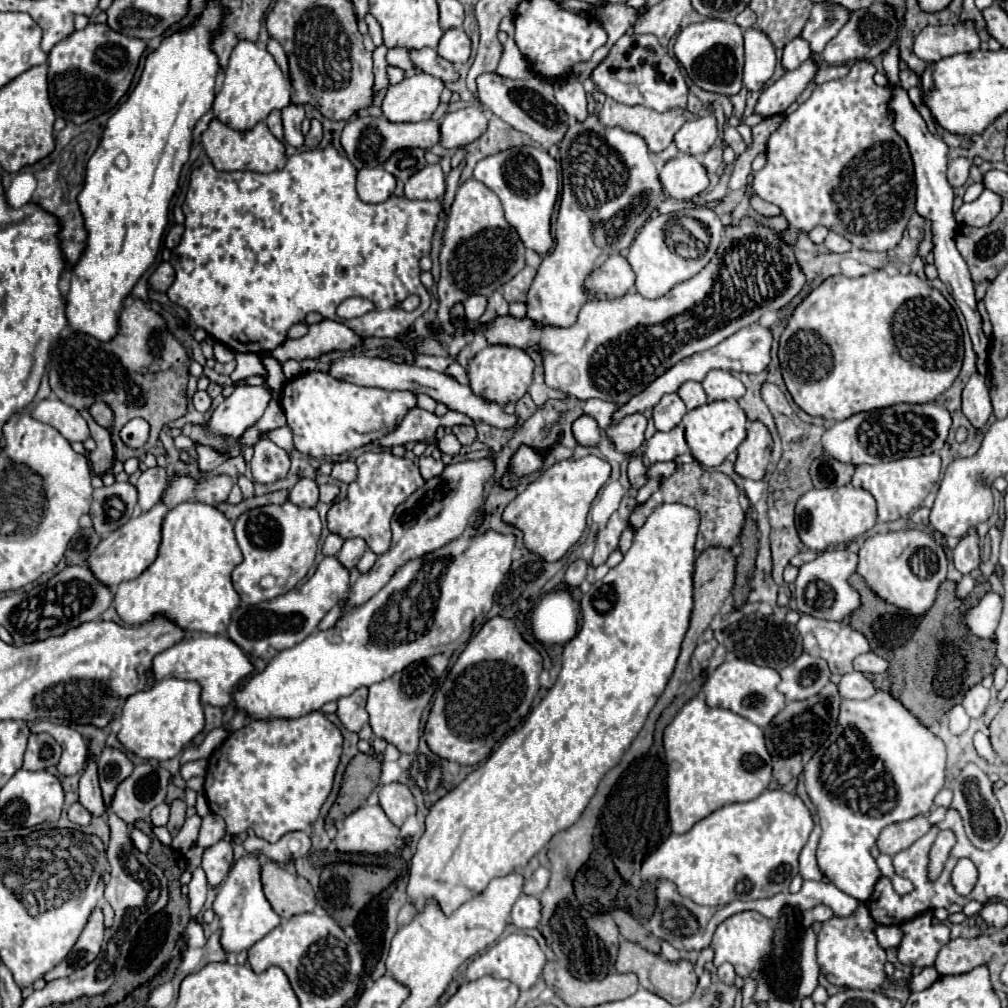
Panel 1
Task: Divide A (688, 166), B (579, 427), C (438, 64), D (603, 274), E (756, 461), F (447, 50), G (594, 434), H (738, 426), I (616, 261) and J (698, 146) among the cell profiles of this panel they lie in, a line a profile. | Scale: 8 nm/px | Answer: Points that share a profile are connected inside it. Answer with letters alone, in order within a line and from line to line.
A
B G
C
D I
E
F
H
J

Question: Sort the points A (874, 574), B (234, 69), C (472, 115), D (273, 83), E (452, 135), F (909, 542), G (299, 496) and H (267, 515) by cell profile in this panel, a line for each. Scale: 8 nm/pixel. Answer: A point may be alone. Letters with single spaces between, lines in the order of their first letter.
A F
B D
C E
G
H

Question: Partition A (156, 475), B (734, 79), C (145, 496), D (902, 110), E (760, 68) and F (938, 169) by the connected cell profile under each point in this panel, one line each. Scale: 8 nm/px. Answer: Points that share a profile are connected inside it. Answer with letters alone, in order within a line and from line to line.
A C
B
D F
E

